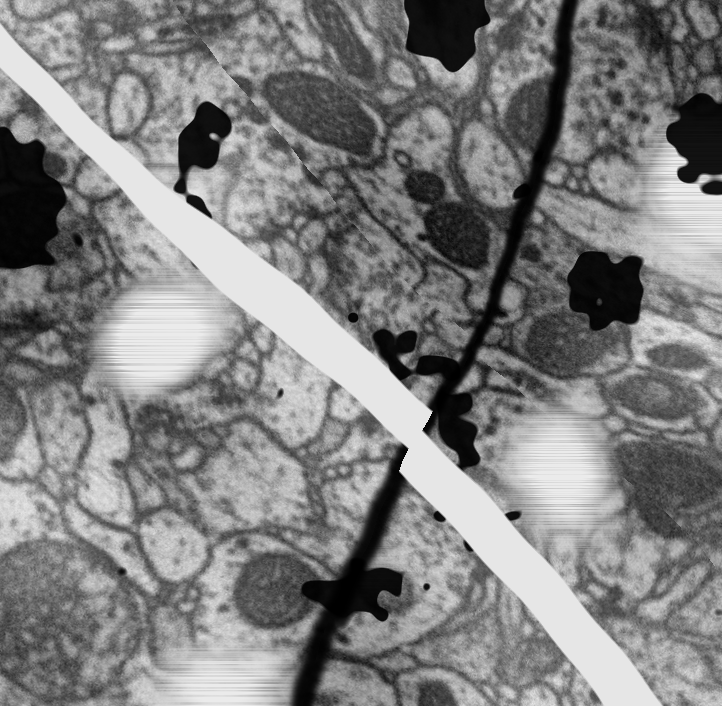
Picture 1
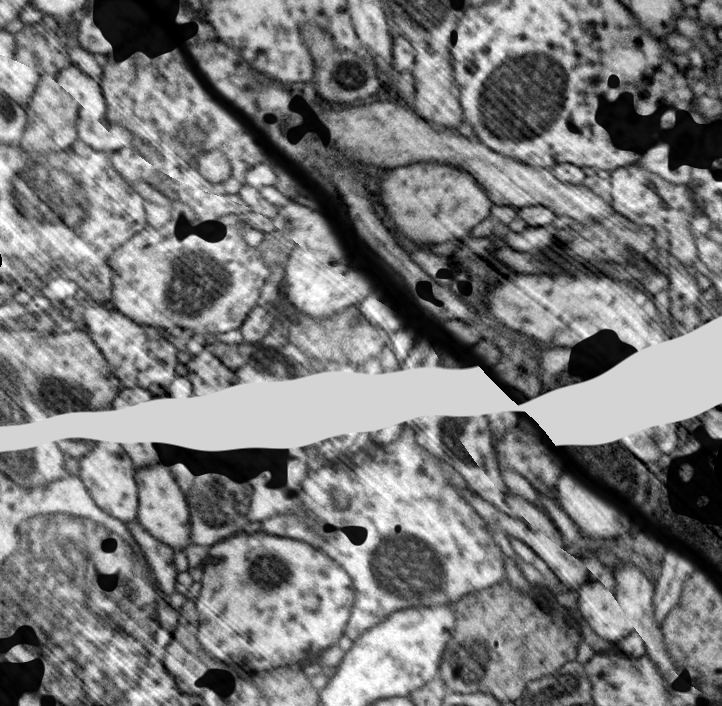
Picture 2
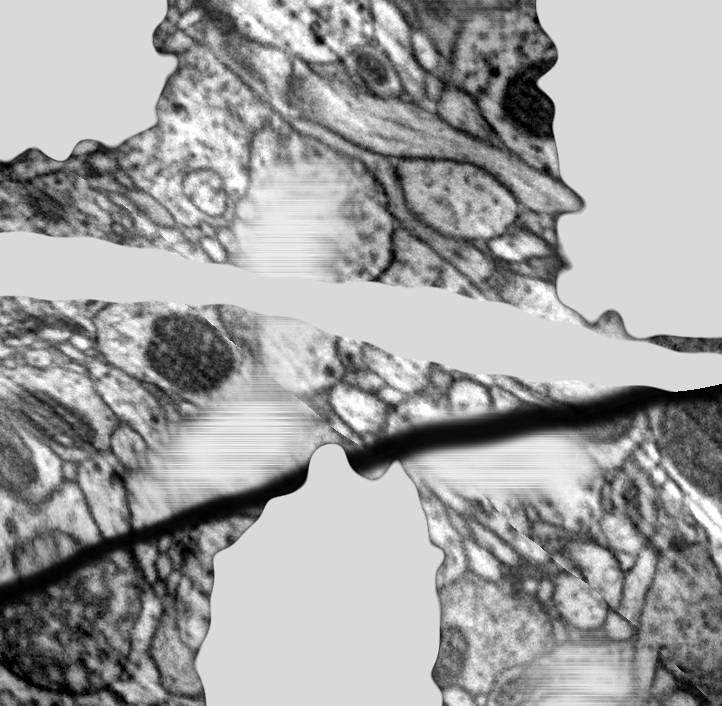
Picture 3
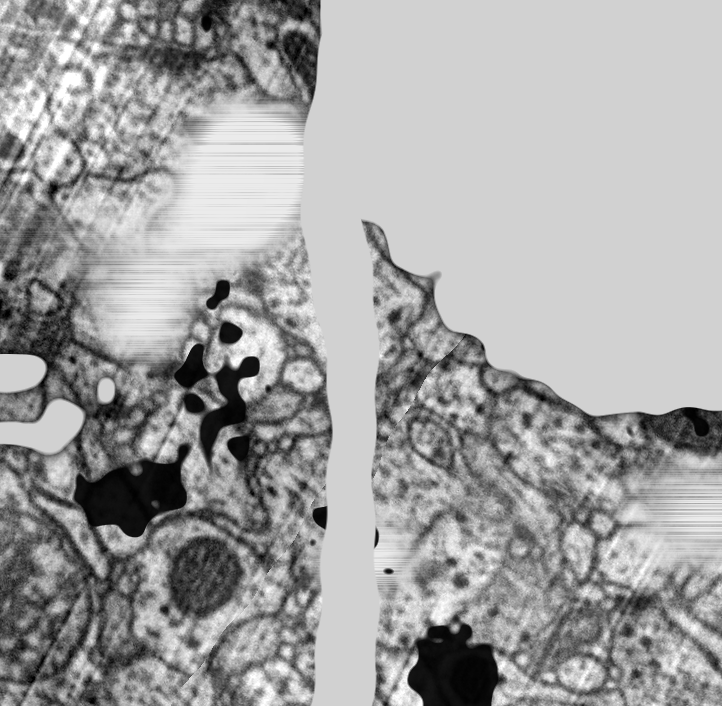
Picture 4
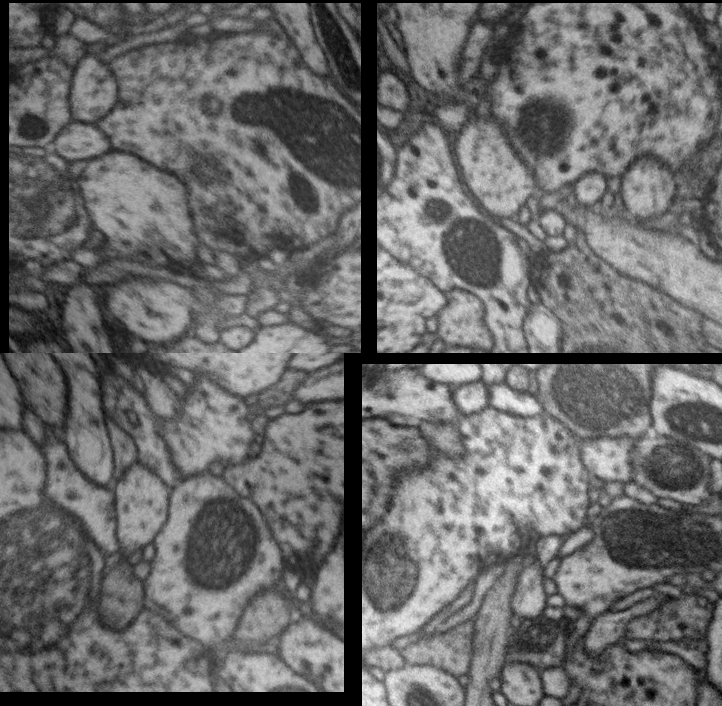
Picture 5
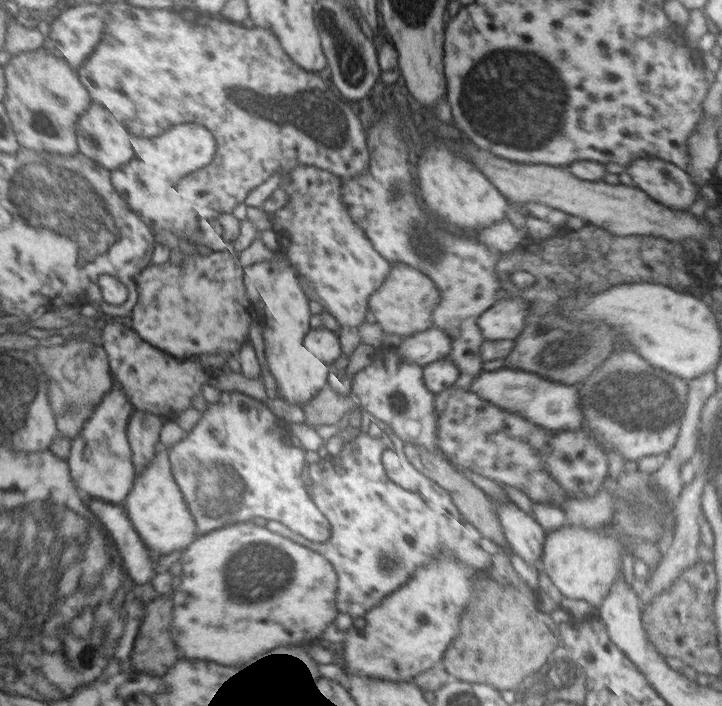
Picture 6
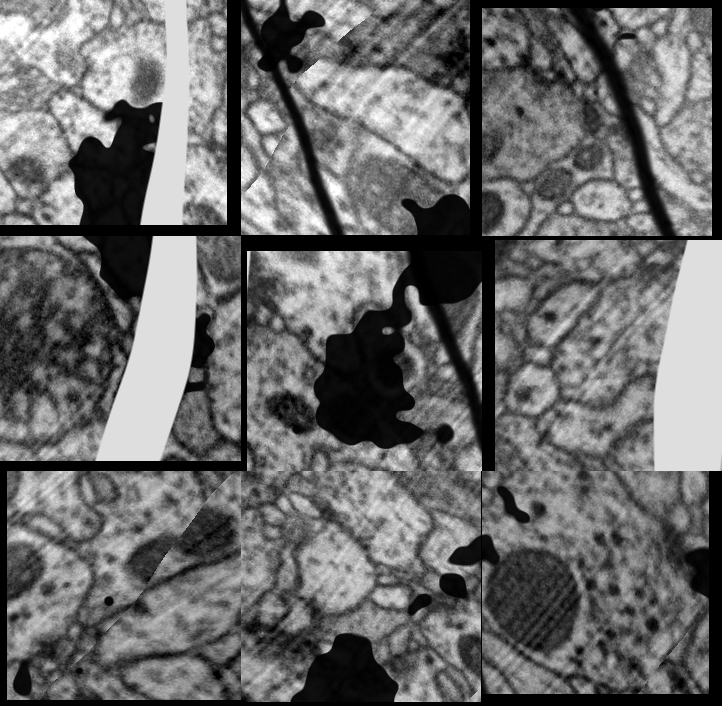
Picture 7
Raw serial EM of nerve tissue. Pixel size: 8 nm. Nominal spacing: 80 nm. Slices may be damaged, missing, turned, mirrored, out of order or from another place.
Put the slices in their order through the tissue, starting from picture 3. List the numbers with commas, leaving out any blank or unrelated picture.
3, 2, 7, 6, 4, 1, 5

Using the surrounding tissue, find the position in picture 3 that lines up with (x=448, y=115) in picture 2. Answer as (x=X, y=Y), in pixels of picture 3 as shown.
(x=467, y=115)

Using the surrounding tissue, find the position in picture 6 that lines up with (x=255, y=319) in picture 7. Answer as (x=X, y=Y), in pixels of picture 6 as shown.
(x=221, y=18)

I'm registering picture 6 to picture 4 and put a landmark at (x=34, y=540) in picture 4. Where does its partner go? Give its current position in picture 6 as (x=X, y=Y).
(x=65, y=541)

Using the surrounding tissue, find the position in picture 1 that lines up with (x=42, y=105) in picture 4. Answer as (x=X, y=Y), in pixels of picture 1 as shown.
(x=101, y=112)

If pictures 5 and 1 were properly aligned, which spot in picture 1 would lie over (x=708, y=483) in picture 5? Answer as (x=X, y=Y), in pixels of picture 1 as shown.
(x=706, y=412)

